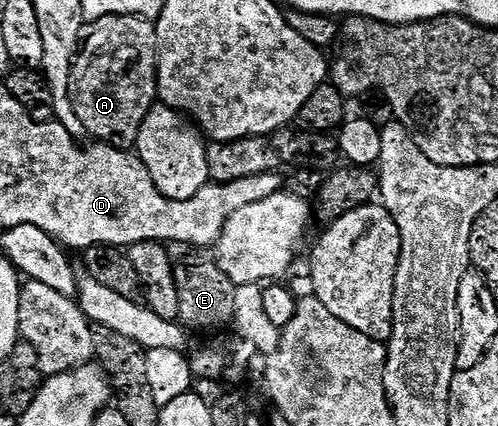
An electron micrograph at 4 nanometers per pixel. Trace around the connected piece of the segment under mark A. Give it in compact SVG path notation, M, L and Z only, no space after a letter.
M110 16L109 18L90 21L86 25L81 47L75 54L75 63L71 65L69 90L71 91L71 110L77 114L77 118L81 118L83 131L88 137L92 136L90 138L92 141L108 144L110 148L134 149L138 142L138 132L141 130L142 123L145 122L151 108L157 104L159 95L159 43L157 42L154 23L139 16Z

